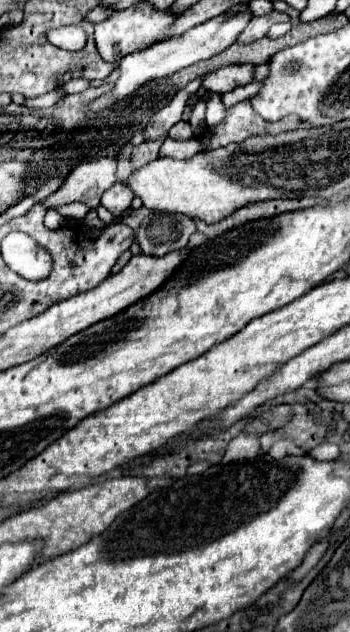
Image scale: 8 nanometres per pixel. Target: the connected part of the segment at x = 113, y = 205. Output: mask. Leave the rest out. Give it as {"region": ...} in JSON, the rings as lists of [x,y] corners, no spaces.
{"region":[[[115,182],[101,198],[101,206],[105,206],[111,214],[115,214],[115,218],[119,218],[119,214],[123,214],[129,206],[131,200],[135,198],[135,194],[131,192],[131,188],[125,182]]]}

